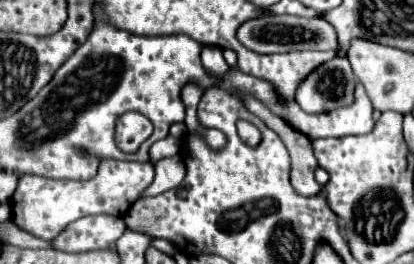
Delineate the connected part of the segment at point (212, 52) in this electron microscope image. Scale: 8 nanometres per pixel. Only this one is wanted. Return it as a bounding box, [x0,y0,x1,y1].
[202,45,230,73]

